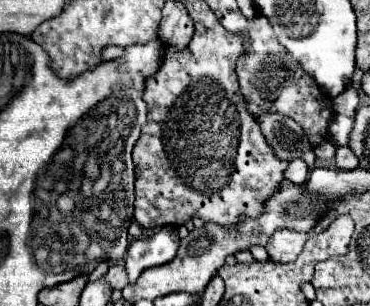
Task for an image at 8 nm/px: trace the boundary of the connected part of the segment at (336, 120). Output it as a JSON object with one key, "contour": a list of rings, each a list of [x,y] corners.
{"contour":[[[335,115],[329,125],[329,133],[331,139],[337,143],[338,146],[348,146],[349,131],[354,125],[354,119],[345,115]]]}

